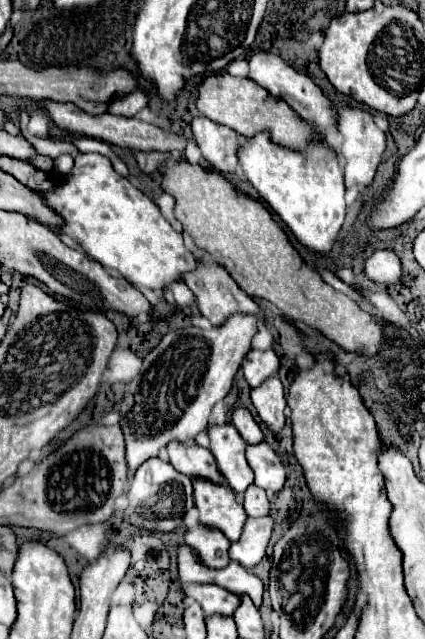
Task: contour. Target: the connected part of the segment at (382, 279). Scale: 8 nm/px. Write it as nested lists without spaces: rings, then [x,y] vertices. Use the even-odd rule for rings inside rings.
[[[374,249],[372,255],[364,261],[364,275],[382,285],[400,285],[402,283],[402,263],[394,249]]]

